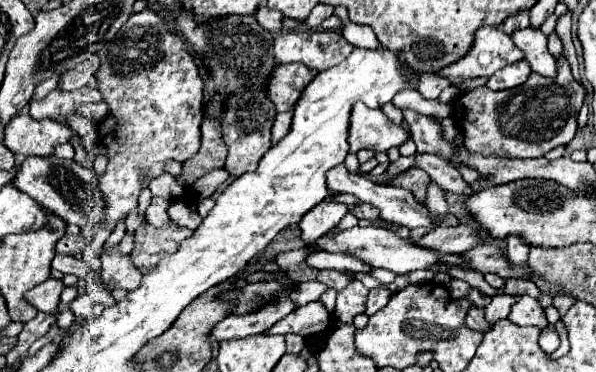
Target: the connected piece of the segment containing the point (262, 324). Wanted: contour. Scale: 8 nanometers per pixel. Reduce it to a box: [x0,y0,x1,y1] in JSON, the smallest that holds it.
[210,298,294,342]

